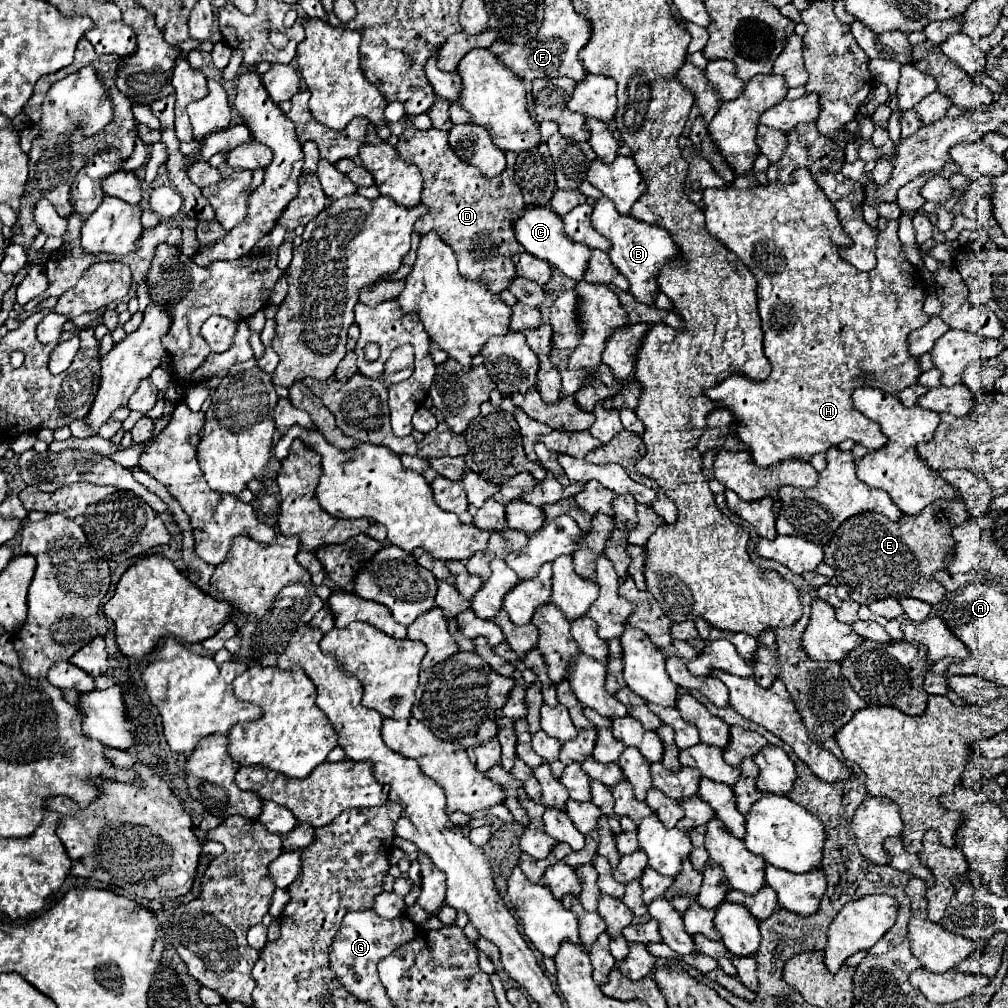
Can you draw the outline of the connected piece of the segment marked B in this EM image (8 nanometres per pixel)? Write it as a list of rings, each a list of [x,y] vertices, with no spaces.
[[[602,196],[600,200],[596,200],[594,210],[592,210],[592,228],[596,232],[600,232],[604,238],[610,240],[610,250],[608,256],[612,260],[612,264],[618,268],[618,272],[628,278],[630,282],[630,294],[646,304],[654,304],[654,296],[658,292],[658,284],[656,284],[656,276],[660,272],[660,268],[666,264],[666,260],[678,256],[678,246],[672,242],[670,234],[664,228],[634,220],[630,216],[622,216],[616,212],[614,204]]]

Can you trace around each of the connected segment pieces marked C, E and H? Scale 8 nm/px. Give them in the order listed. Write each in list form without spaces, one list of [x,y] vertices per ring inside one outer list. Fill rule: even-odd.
[[[526,206],[514,220],[512,220],[514,232],[516,232],[516,240],[526,248],[526,252],[530,252],[536,258],[546,260],[548,264],[556,266],[558,270],[562,270],[566,276],[570,276],[572,280],[582,280],[584,268],[588,264],[588,256],[590,256],[590,248],[584,244],[576,244],[574,240],[568,240],[564,226],[562,226],[562,218],[552,212],[550,206]]]
[[[938,498],[936,502],[926,506],[916,516],[902,514],[898,522],[886,520],[878,512],[862,512],[862,514],[848,518],[846,524],[834,532],[832,540],[822,546],[824,562],[836,570],[838,582],[844,584],[848,588],[850,598],[860,604],[870,604],[870,602],[882,600],[882,598],[896,598],[896,600],[898,598],[920,598],[928,604],[936,604],[946,596],[946,590],[934,580],[932,572],[946,568],[944,560],[952,550],[950,530],[954,526],[960,526],[964,520],[968,520],[968,514],[966,514],[964,502],[960,502],[958,498],[954,498],[954,500]]]
[[[796,168],[792,172],[792,178],[794,182],[790,184],[780,184],[780,182],[768,182],[766,186],[758,184],[758,186],[752,186],[752,188],[744,188],[744,190],[738,190],[734,186],[722,186],[722,188],[704,188],[702,190],[702,198],[704,198],[704,212],[706,212],[706,228],[708,232],[718,238],[730,252],[734,252],[742,264],[752,272],[752,276],[756,278],[758,282],[758,288],[756,288],[756,296],[758,296],[758,312],[760,312],[760,318],[762,318],[762,330],[764,330],[764,354],[766,358],[770,360],[772,364],[772,372],[768,374],[768,378],[764,380],[752,380],[748,376],[744,376],[742,372],[734,372],[730,374],[726,380],[722,380],[720,384],[716,384],[714,388],[708,388],[704,390],[704,396],[710,398],[712,402],[716,402],[720,408],[726,408],[732,416],[734,416],[734,434],[740,438],[740,442],[746,446],[746,450],[750,452],[754,464],[766,468],[766,466],[772,466],[780,460],[786,460],[786,458],[802,458],[802,460],[808,460],[812,454],[818,454],[818,452],[826,452],[828,446],[832,444],[840,444],[842,440],[846,438],[852,438],[854,442],[860,442],[864,444],[868,450],[878,450],[880,446],[884,446],[884,434],[880,432],[880,426],[866,418],[862,412],[858,412],[852,404],[852,390],[858,388],[858,386],[876,386],[876,388],[888,388],[890,394],[898,394],[902,388],[906,388],[908,384],[914,384],[918,382],[918,376],[920,376],[920,368],[918,368],[918,360],[914,356],[908,354],[908,348],[906,348],[906,336],[908,332],[916,330],[916,328],[922,328],[924,324],[928,324],[930,316],[922,310],[922,304],[924,304],[924,282],[918,274],[918,270],[902,256],[900,252],[900,240],[898,240],[898,222],[896,220],[888,220],[887,227],[881,231],[877,240],[877,264],[876,268],[872,268],[870,272],[860,272],[856,270],[852,264],[848,264],[848,260],[840,258],[838,254],[838,246],[844,246],[850,242],[850,238],[842,232],[842,226],[836,218],[836,208],[832,206],[832,202],[826,198],[826,194],[822,192],[822,188],[812,180],[808,168]],[[862,374],[872,374],[874,378],[872,380],[862,380],[860,376]]]

